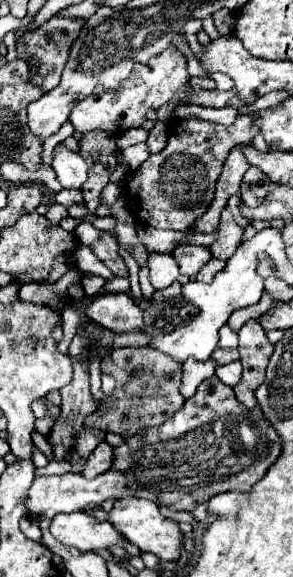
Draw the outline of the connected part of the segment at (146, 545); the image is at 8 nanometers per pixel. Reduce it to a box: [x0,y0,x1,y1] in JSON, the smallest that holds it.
[110,498,184,561]

